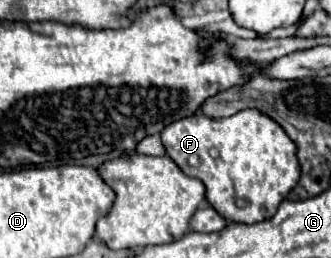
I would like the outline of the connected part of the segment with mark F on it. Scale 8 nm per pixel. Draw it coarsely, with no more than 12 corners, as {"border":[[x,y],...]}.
{"border":[[193,115],[161,131],[225,221],[273,217],[295,143],[267,115]]}

